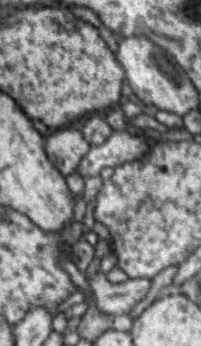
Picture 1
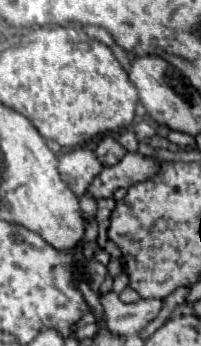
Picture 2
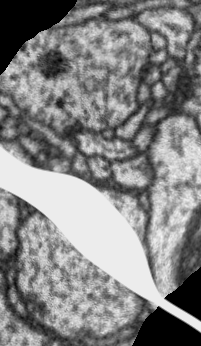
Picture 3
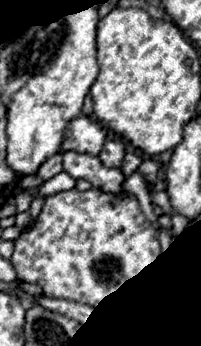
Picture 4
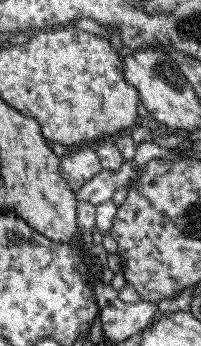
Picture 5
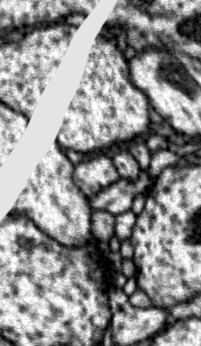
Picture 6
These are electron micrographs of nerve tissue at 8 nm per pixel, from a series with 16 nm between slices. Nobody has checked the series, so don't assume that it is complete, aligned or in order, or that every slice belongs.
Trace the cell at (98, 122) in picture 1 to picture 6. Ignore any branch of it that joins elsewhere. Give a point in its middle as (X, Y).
(127, 168)

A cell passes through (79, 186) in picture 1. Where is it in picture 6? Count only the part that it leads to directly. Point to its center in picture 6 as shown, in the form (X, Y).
(103, 230)

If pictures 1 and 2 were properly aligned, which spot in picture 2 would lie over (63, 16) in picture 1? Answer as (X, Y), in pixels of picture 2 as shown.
(77, 36)

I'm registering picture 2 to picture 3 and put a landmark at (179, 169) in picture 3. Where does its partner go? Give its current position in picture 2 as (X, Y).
(42, 192)

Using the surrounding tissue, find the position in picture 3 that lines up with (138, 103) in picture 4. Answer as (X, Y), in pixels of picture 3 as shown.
(63, 257)

